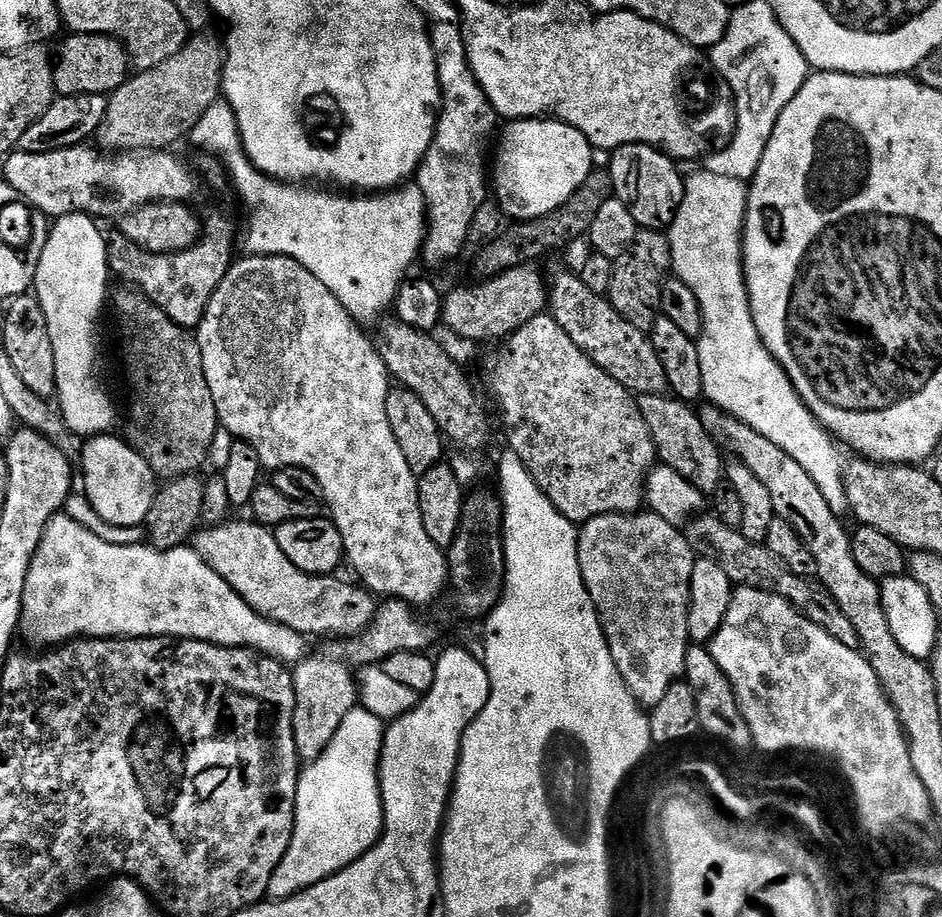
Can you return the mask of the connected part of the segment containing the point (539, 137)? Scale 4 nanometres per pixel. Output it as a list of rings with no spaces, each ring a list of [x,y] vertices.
[[[551,118],[514,120],[505,125],[490,164],[490,192],[501,213],[509,221],[519,222],[542,218],[567,204],[570,194],[594,170],[592,143],[574,126]]]

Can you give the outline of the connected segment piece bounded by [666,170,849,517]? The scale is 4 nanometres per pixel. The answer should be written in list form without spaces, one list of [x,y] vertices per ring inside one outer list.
[[[707,170],[699,171],[685,179],[684,197],[666,235],[672,251],[671,271],[675,279],[686,282],[686,286],[694,290],[694,298],[698,298],[698,306],[702,310],[702,330],[696,345],[698,362],[702,362],[703,399],[729,416],[738,418],[746,426],[758,430],[758,434],[774,442],[774,446],[786,450],[786,454],[790,454],[790,458],[794,458],[794,462],[798,462],[798,466],[802,466],[802,470],[806,470],[806,474],[814,478],[814,486],[822,490],[822,498],[826,498],[830,510],[834,510],[836,516],[843,517],[849,511],[844,489],[845,449],[816,421],[812,411],[801,402],[800,395],[794,390],[782,366],[772,357],[770,350],[766,350],[758,334],[758,326],[754,326],[748,287],[744,281],[742,251],[744,215],[748,209],[748,184],[738,178],[726,178],[722,174],[714,174]]]

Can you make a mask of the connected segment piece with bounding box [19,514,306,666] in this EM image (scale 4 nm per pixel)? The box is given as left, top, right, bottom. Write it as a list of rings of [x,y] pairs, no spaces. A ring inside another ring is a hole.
[[[57,514],[53,516],[42,534],[42,542],[30,562],[30,570],[26,574],[26,588],[22,598],[24,607],[23,615],[20,618],[19,631],[32,644],[44,644],[40,646],[59,646],[67,644],[69,640],[77,638],[131,638],[134,636],[174,636],[181,640],[205,640],[211,644],[220,644],[223,648],[253,648],[255,652],[261,652],[263,656],[273,656],[285,666],[295,666],[304,659],[306,655],[305,637],[299,636],[294,630],[282,626],[278,622],[268,620],[260,615],[245,602],[235,590],[217,572],[203,560],[196,552],[195,547],[185,546],[183,548],[171,548],[161,552],[159,548],[149,546],[147,543],[138,544],[111,544],[102,542],[98,534],[90,534],[86,526],[78,526],[74,518]]]

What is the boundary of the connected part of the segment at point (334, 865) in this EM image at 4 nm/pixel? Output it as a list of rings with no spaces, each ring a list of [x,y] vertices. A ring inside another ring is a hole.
[[[359,706],[352,709],[346,714],[346,718],[342,718],[342,726],[338,726],[338,734],[334,734],[334,738],[326,746],[326,750],[316,760],[311,761],[307,765],[308,768],[299,773],[296,782],[296,825],[292,831],[292,841],[286,850],[286,854],[282,858],[282,862],[274,870],[274,874],[268,883],[268,896],[272,900],[285,900],[291,896],[297,896],[299,892],[305,892],[310,886],[314,886],[318,882],[322,882],[326,878],[330,878],[336,872],[341,872],[346,866],[350,866],[358,858],[362,858],[362,854],[366,854],[376,845],[380,839],[380,834],[384,830],[384,811],[380,802],[380,743],[384,739],[385,721],[380,720],[374,714],[367,712],[365,708]]]

